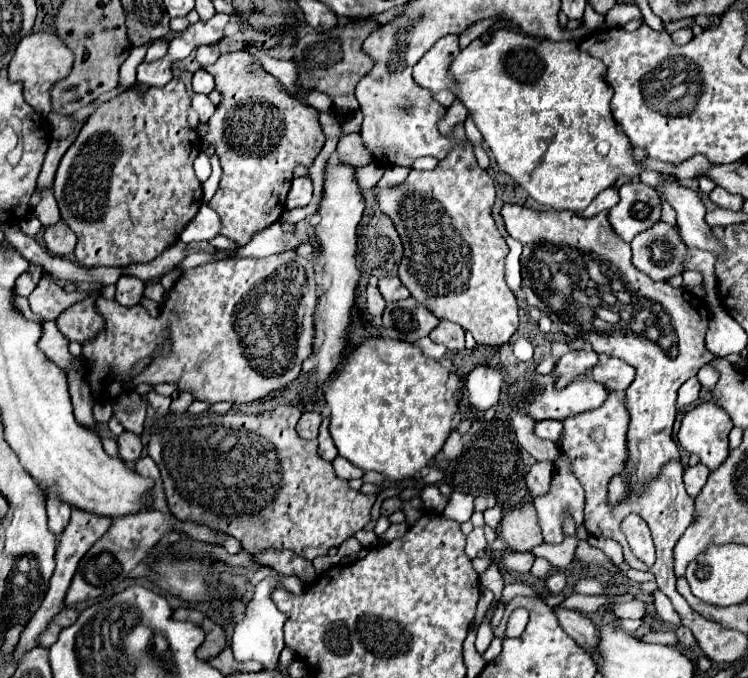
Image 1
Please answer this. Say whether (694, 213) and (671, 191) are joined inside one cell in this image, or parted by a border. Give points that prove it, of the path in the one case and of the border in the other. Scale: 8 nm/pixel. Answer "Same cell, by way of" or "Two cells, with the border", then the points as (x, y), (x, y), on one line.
Same cell, by way of (683, 201)

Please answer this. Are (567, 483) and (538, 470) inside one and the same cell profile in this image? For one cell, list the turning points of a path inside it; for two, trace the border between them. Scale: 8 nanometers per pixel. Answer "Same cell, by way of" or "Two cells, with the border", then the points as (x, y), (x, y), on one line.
Two cells, with the border (531, 499), (538, 498), (539, 496), (544, 496), (547, 492), (549, 492), (550, 481), (552, 480), (552, 475), (554, 472), (554, 465)

